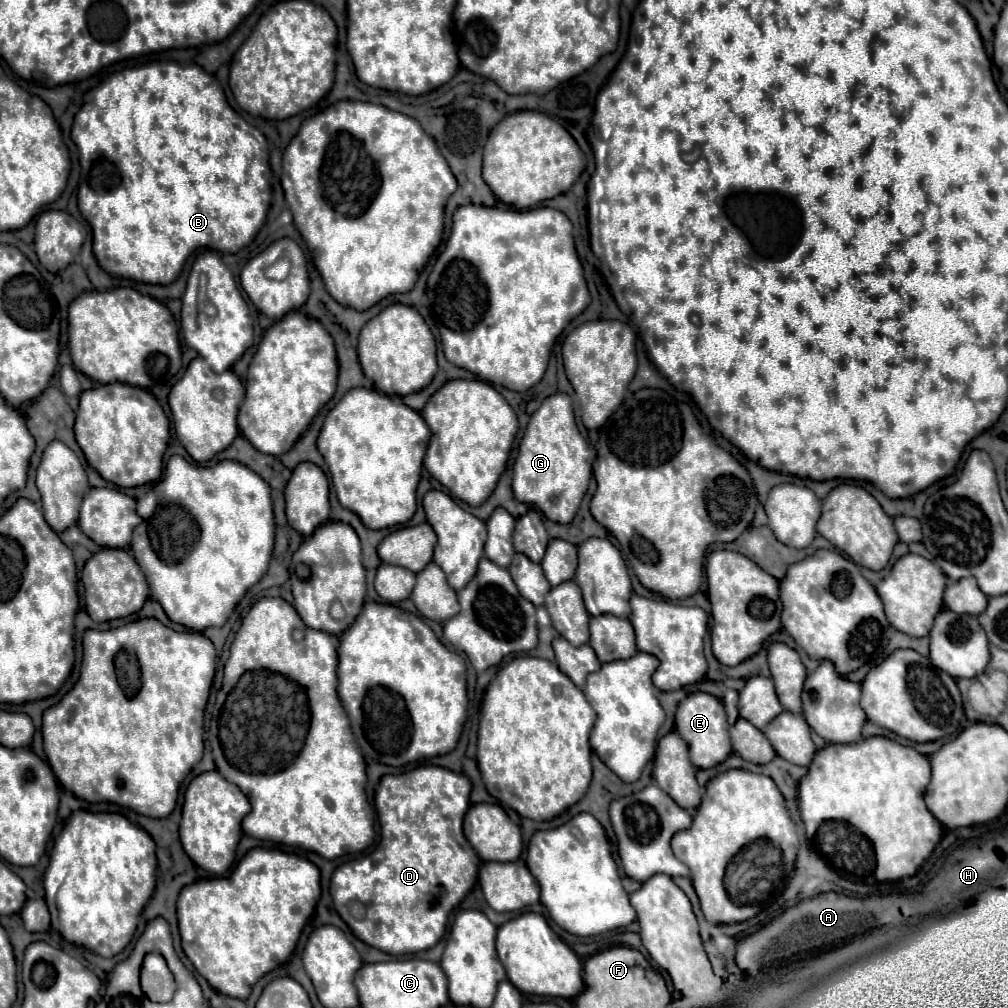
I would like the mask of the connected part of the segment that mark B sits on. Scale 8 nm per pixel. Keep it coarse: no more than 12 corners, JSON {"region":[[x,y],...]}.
{"region":[[198,65],[84,95],[78,207],[114,277],[236,253],[268,143]]}

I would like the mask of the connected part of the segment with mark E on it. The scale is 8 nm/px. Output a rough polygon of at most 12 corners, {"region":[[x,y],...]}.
{"region":[[696,691],[680,701],[676,733],[698,769],[732,753],[724,705]]}

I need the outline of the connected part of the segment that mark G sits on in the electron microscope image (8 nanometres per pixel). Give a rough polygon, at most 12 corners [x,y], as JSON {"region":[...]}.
{"region":[[570,397],[528,421],[514,497],[570,523],[590,485],[594,447]]}

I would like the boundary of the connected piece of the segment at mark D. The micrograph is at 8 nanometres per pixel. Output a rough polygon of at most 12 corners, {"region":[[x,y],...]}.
{"region":[[424,765],[376,789],[380,845],[334,909],[390,955],[434,947],[477,882],[470,779]]}

